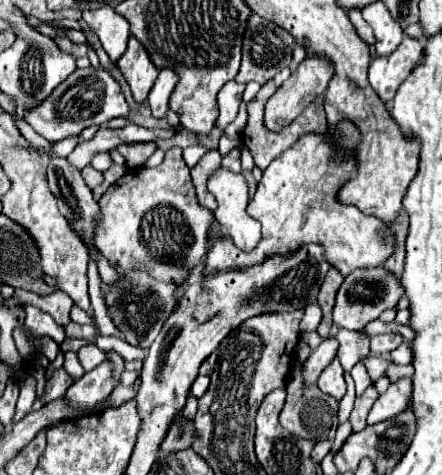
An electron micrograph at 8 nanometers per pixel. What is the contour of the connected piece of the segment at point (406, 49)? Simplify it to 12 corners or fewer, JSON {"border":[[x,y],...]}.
{"border":[[410,35],[386,57],[374,57],[368,79],[388,103],[422,57]]}

